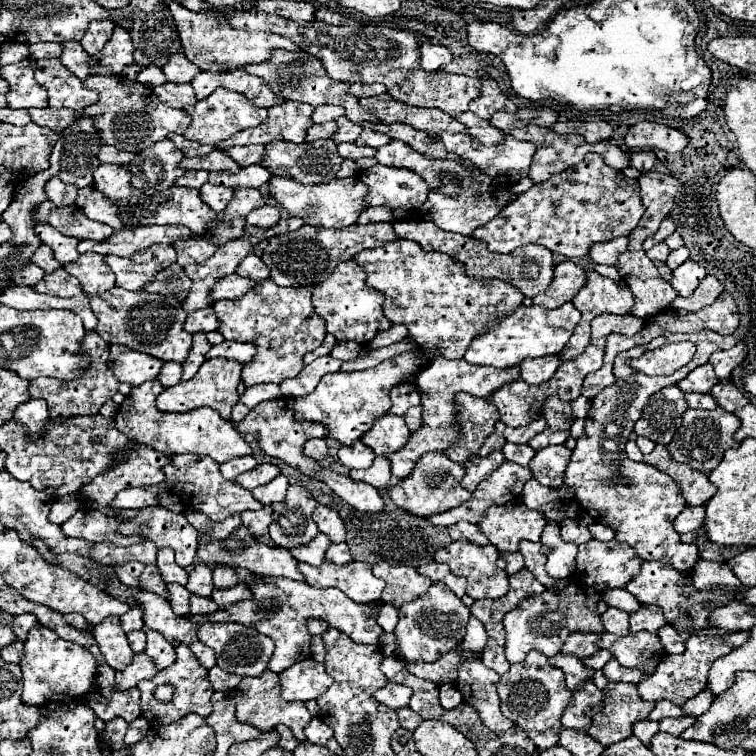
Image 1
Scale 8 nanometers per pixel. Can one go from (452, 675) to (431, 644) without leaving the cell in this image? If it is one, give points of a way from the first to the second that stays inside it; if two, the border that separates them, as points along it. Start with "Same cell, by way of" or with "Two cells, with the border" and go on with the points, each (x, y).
Two cells, with the border (405, 662), (435, 663), (436, 661), (440, 660), (440, 657), (446, 655), (446, 653), (449, 653), (453, 650), (457, 650)

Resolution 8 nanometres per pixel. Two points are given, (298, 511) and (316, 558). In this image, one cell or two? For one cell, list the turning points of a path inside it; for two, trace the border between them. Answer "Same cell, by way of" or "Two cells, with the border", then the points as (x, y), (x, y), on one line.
Two cells, with the border (291, 550), (303, 547), (304, 545), (308, 545), (308, 543), (312, 539), (315, 539), (319, 535), (319, 533)

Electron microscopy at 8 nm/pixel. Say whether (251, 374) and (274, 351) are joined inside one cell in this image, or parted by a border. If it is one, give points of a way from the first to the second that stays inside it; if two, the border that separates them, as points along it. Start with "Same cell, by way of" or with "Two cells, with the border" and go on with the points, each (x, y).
Same cell, by way of (257, 372)

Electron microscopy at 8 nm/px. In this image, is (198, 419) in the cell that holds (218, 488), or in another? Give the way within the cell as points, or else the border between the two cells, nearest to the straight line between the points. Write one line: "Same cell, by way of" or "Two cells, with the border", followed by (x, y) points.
Two cells, with the border (171, 458), (174, 455), (181, 454), (205, 455), (211, 457), (212, 459), (214, 459), (214, 461), (216, 461), (216, 463), (219, 464)

